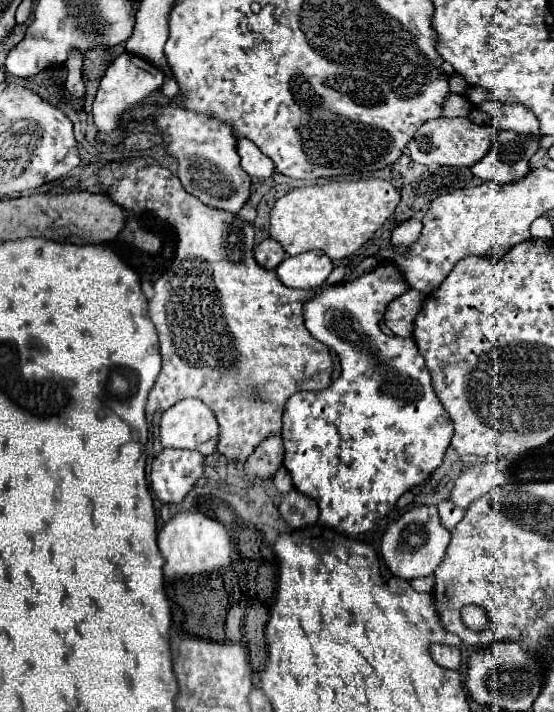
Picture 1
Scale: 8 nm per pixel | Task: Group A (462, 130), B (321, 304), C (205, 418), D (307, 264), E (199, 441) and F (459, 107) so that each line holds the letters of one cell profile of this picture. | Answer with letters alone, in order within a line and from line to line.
A
B
C E
D
F

